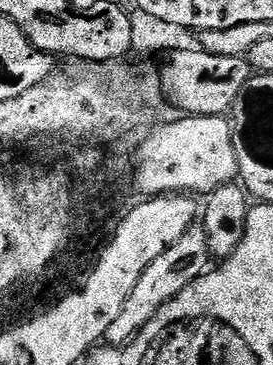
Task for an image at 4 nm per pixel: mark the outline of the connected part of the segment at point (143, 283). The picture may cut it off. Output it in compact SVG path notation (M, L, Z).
M195 223L186 231L183 239L175 239L175 243L167 247L167 251L163 251L163 255L159 255L159 259L155 259L155 263L151 263L147 271L143 271L143 275L139 275L139 283L135 283L135 291L127 295L127 303L123 303L123 311L119 311L111 327L107 327L104 340L113 347L128 345L143 327L147 327L147 323L151 323L151 319L155 319L155 315L159 315L159 311L168 301L175 299L175 295L179 295L183 287L187 287L196 277L200 277L210 265L211 254L207 235L204 228Z

